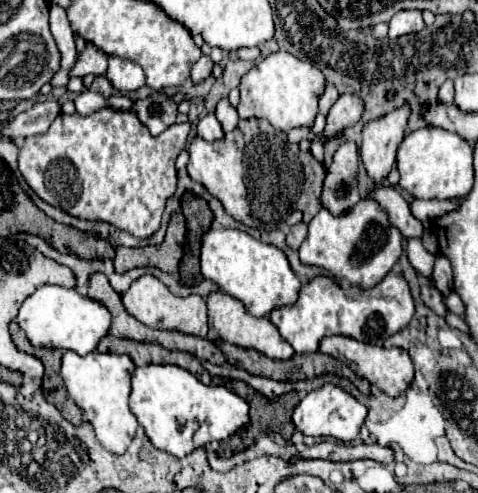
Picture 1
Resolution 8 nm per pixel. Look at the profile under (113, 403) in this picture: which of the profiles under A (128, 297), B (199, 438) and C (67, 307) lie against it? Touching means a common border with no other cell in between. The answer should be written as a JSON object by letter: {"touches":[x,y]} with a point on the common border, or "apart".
{"A":"apart","B":{"touches":[129,396]},"C":{"touches":[78,353]}}

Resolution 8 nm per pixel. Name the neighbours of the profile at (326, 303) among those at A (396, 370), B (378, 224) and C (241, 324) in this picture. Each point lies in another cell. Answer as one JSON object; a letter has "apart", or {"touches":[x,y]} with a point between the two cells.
{"A":{"touches":[351,337]},"B":{"touches":[369,287]},"C":{"touches":[281,335]}}

